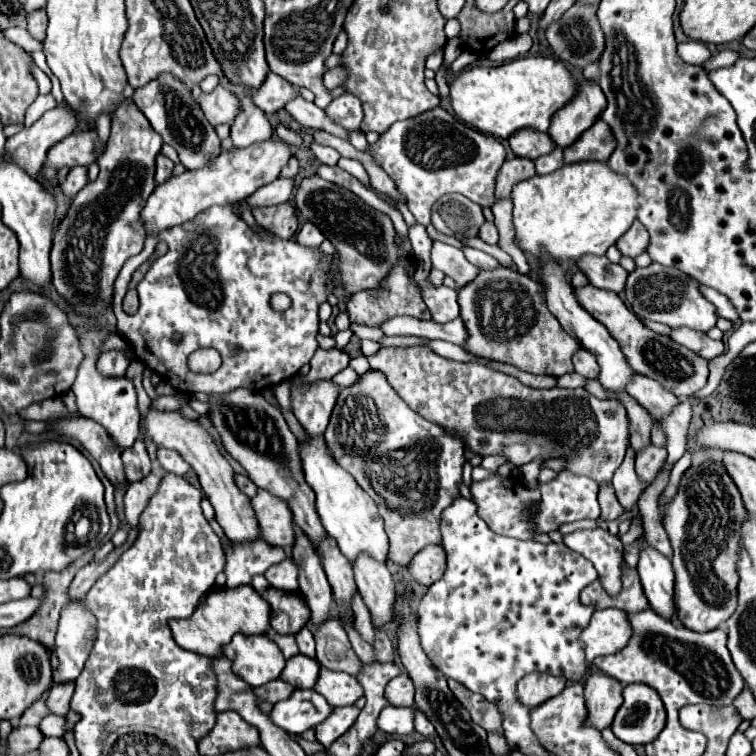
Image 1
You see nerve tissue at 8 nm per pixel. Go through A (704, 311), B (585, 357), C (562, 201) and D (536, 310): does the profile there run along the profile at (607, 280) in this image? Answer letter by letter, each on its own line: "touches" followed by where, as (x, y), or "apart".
A: touches (625, 281)
B: apart
C: touches (587, 255)
D: apart

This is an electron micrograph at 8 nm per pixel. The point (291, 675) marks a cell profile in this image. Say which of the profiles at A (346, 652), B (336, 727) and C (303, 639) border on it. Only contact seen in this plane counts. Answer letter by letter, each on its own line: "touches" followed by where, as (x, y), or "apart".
A: touches (318, 661)
B: apart
C: touches (307, 655)

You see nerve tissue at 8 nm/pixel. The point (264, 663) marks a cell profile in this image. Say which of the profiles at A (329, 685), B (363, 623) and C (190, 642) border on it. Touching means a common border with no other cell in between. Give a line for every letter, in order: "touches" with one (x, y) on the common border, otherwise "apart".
A: apart
B: apart
C: touches (243, 634)

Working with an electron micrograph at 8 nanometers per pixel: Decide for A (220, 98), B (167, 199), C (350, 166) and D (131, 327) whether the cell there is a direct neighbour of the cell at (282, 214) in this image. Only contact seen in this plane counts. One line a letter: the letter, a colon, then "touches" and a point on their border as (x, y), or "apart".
A: apart
B: touches (270, 206)
C: apart
D: touches (281, 238)

